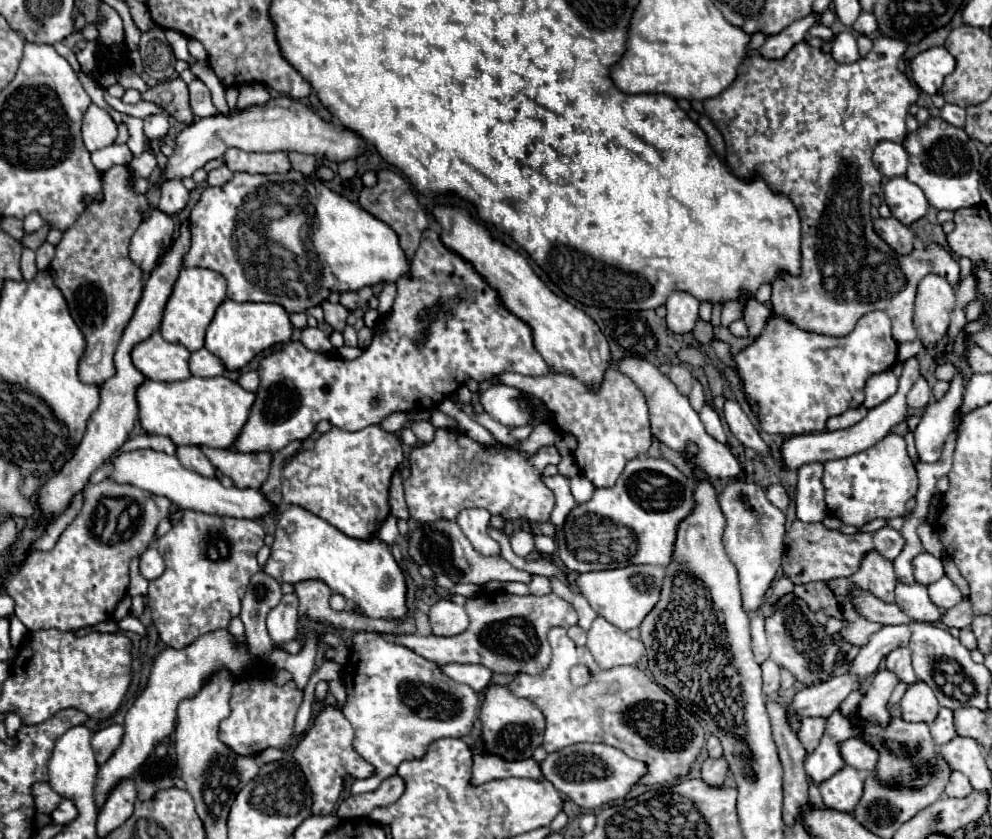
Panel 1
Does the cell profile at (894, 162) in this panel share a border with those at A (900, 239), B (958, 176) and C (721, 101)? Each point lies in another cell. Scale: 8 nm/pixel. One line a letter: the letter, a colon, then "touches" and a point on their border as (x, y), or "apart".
A: apart
B: touches (907, 157)
C: touches (873, 150)

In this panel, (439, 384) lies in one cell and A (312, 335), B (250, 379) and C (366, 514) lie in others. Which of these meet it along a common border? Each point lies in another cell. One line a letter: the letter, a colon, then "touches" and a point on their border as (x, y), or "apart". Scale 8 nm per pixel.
A: touches (315, 351)
B: touches (259, 381)
C: touches (357, 430)

